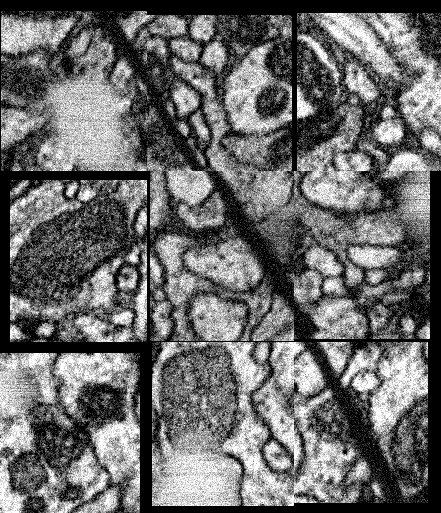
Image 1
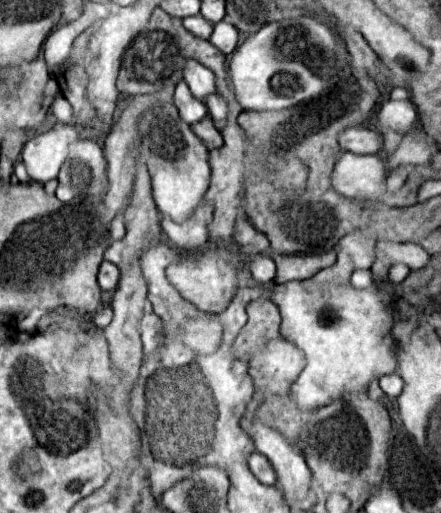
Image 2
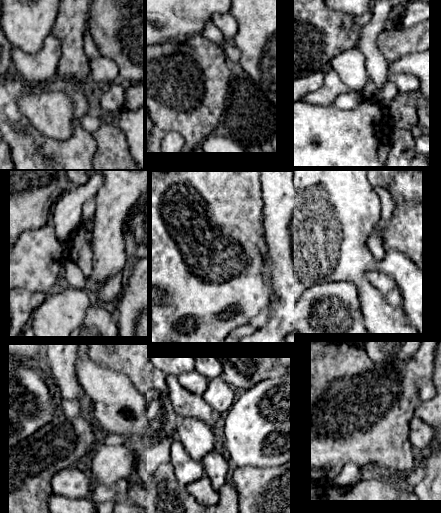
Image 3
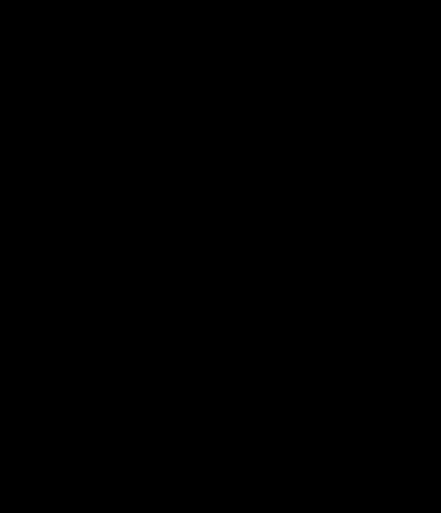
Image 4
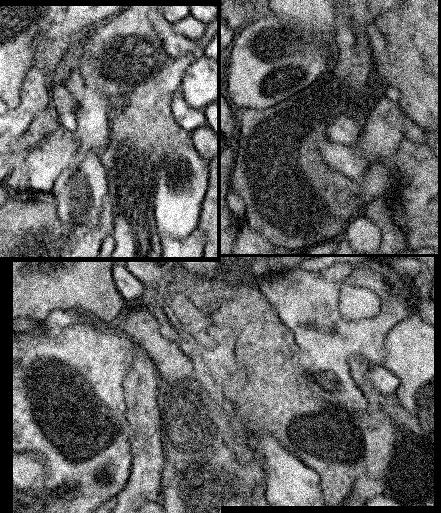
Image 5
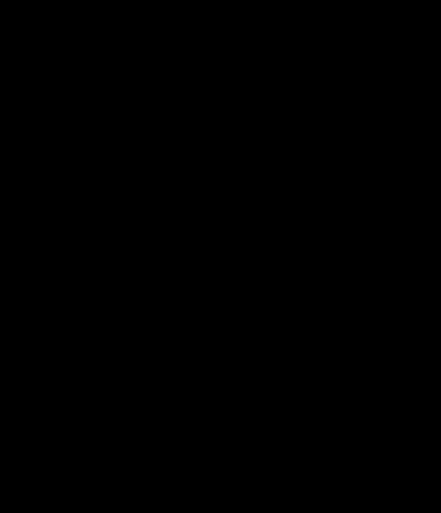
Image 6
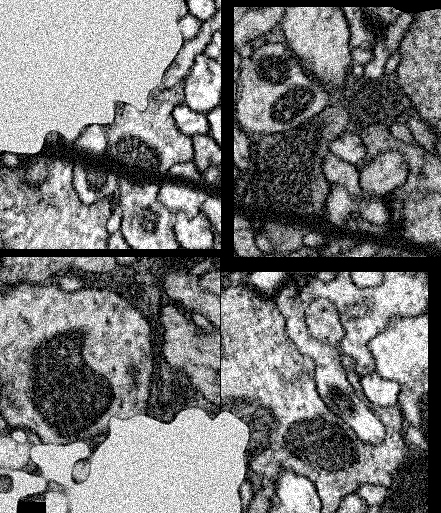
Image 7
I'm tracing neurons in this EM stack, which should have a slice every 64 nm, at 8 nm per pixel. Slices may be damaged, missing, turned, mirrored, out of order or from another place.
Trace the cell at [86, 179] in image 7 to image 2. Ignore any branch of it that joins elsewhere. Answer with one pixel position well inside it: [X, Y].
[83, 174]

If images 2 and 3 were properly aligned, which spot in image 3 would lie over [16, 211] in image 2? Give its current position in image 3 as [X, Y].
[327, 368]

